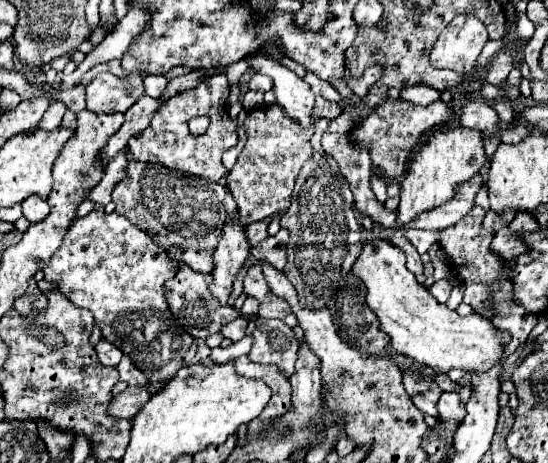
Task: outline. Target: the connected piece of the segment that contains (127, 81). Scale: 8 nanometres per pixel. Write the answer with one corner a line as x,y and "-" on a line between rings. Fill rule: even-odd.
102,73
86,85
86,103
94,113
126,113
142,95
142,75
116,77
112,73

